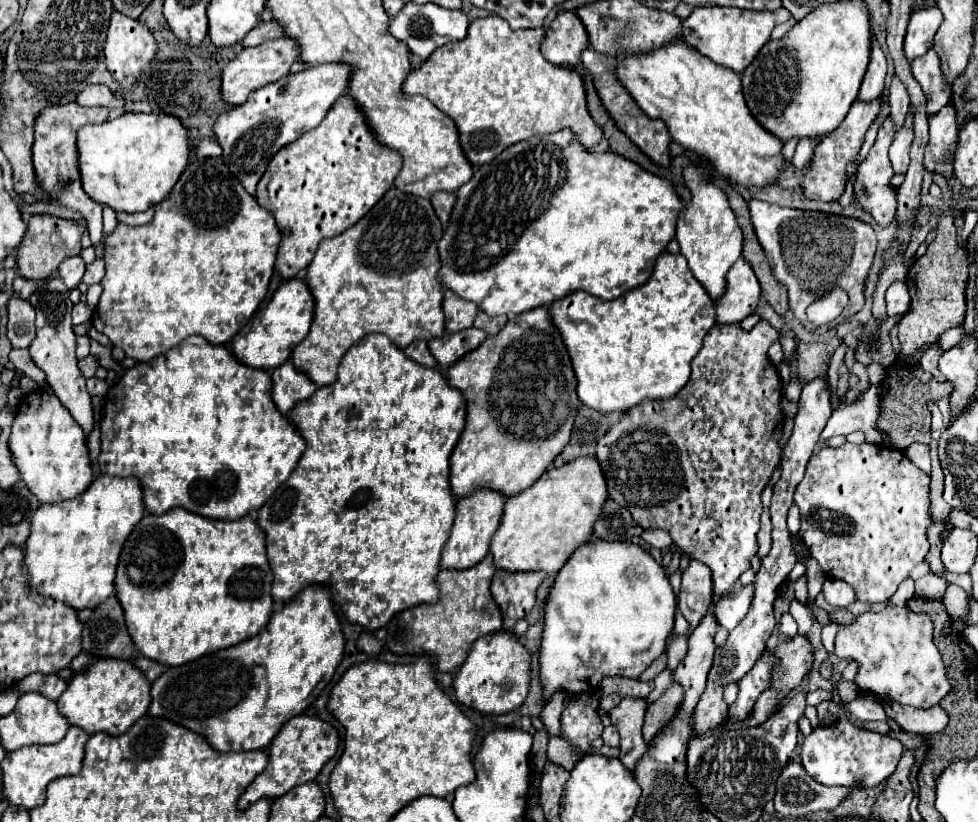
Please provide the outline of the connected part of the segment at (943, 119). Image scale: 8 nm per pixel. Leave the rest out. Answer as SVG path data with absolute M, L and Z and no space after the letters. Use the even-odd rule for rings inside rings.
M948 104L944 106L936 116L930 120L930 142L926 146L924 154L924 166L926 170L934 174L942 174L944 178L952 178L952 160L956 140L958 140L958 124L956 124L956 112ZM948 158L948 160L944 160Z

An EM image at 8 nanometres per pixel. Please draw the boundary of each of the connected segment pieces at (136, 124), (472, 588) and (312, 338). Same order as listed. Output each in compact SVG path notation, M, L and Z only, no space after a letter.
M126 112L102 124L84 124L78 130L78 170L84 192L114 212L140 212L162 202L182 170L188 166L188 130L176 116Z
M488 554L482 562L468 570L440 570L440 600L436 604L420 604L394 616L386 630L386 646L398 654L432 654L438 658L440 672L452 672L462 666L474 640L502 630L502 614L490 596L494 562Z
M392 186L380 198L380 202L362 220L358 220L352 228L344 230L342 234L338 234L334 238L324 238L320 242L320 246L318 246L312 262L308 264L308 272L306 272L306 284L308 284L308 288L312 292L312 298L314 298L314 318L312 318L312 326L310 326L308 336L292 352L292 364L294 364L294 368L302 370L302 374L306 374L316 386L328 386L328 384L336 382L336 370L338 370L338 362L342 360L342 356L348 352L348 348L354 342L358 342L366 334L372 334L372 332L386 334L398 348L406 348L414 340L430 340L430 338L442 336L444 334L444 314L442 314L442 286L438 286L438 248L436 248L440 236L442 236L442 224L440 224L436 212L434 212L430 200L414 196L414 194L400 192L398 188Z

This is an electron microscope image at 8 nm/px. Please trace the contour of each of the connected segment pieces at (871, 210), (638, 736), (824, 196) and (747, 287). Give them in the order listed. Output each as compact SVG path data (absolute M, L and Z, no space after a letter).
M886 118L878 130L878 138L876 138L872 150L860 162L860 168L858 168L856 180L854 180L854 198L856 198L858 206L862 210L866 210L876 220L876 224L880 224L882 228L888 226L896 216L896 188L890 184L894 170L888 160L888 148L890 148L892 138L894 138L894 122L890 118Z
M622 698L622 702L608 712L612 726L620 734L620 762L632 772L638 758L646 752L646 742L642 738L642 722L646 712L646 698Z
M856 98L854 106L850 108L850 114L844 118L842 126L838 130L834 130L834 134L830 134L830 138L822 138L822 142L818 142L814 156L812 156L810 164L806 166L804 176L800 180L800 186L808 200L832 202L842 196L844 186L846 186L846 158L852 158L860 152L864 134L866 134L868 126L872 124L872 120L878 116L878 112L880 112L880 98L870 100L870 102L862 102L860 98Z
M738 258L736 264L726 274L726 292L716 302L716 322L734 324L742 322L748 314L756 310L760 302L760 284L754 270L744 258Z

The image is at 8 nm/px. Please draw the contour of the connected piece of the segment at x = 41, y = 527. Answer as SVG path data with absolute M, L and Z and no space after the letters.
M108 474L98 476L90 488L74 500L60 504L42 504L34 518L30 520L30 536L24 544L24 566L28 574L30 588L40 596L64 602L74 610L96 608L108 596L114 594L114 570L118 564L118 554L122 552L122 542L130 534L132 526L142 518L142 488L136 478L114 478Z

